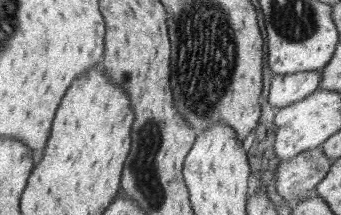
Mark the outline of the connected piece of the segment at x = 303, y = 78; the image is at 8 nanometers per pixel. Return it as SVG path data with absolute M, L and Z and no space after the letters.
M303 71L295 74L275 74L270 83L268 102L275 108L297 103L319 89L322 71Z

